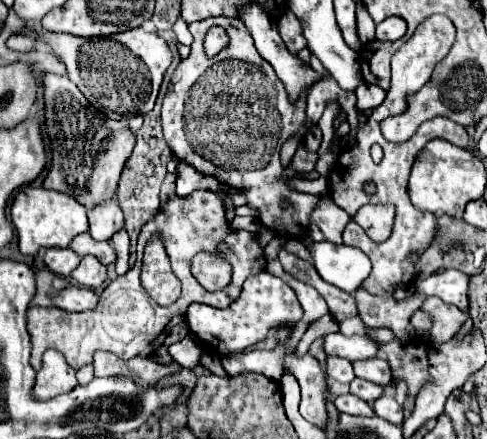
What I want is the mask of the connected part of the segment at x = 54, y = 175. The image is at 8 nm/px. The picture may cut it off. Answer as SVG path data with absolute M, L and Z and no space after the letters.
M47 73L41 77L41 81L45 87L45 127L47 127L47 135L51 143L55 141L55 109L57 109L57 143L51 145L51 169L43 181L43 187L67 193L75 197L81 205L91 209L97 203L111 199L113 193L117 191L117 181L119 181L119 175L123 171L127 157L133 151L135 135L129 131L127 121L115 121L115 119L101 115L101 111L97 111L85 99L85 95L79 91L79 87L69 77Z

